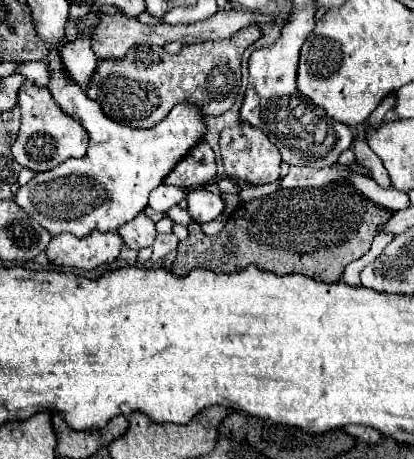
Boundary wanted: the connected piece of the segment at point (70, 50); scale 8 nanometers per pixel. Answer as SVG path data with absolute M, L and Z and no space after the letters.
M80 35L74 43L66 45L62 49L60 61L64 63L64 73L68 75L68 79L78 83L82 89L86 89L88 77L92 75L92 71L98 65L98 59L96 59L94 51L90 49L90 39Z

